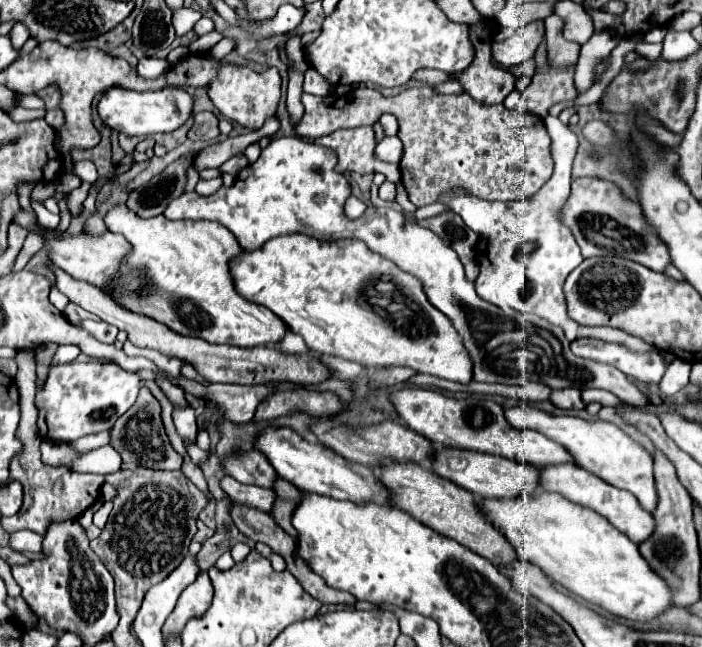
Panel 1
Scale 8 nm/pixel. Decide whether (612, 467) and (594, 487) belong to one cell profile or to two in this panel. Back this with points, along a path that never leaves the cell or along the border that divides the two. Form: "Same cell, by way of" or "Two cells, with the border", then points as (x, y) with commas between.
Two cells, with the border (575, 464), (586, 469), (589, 473), (600, 477), (609, 485), (613, 485), (613, 487), (630, 491), (639, 500), (641, 507), (645, 511), (652, 513)

